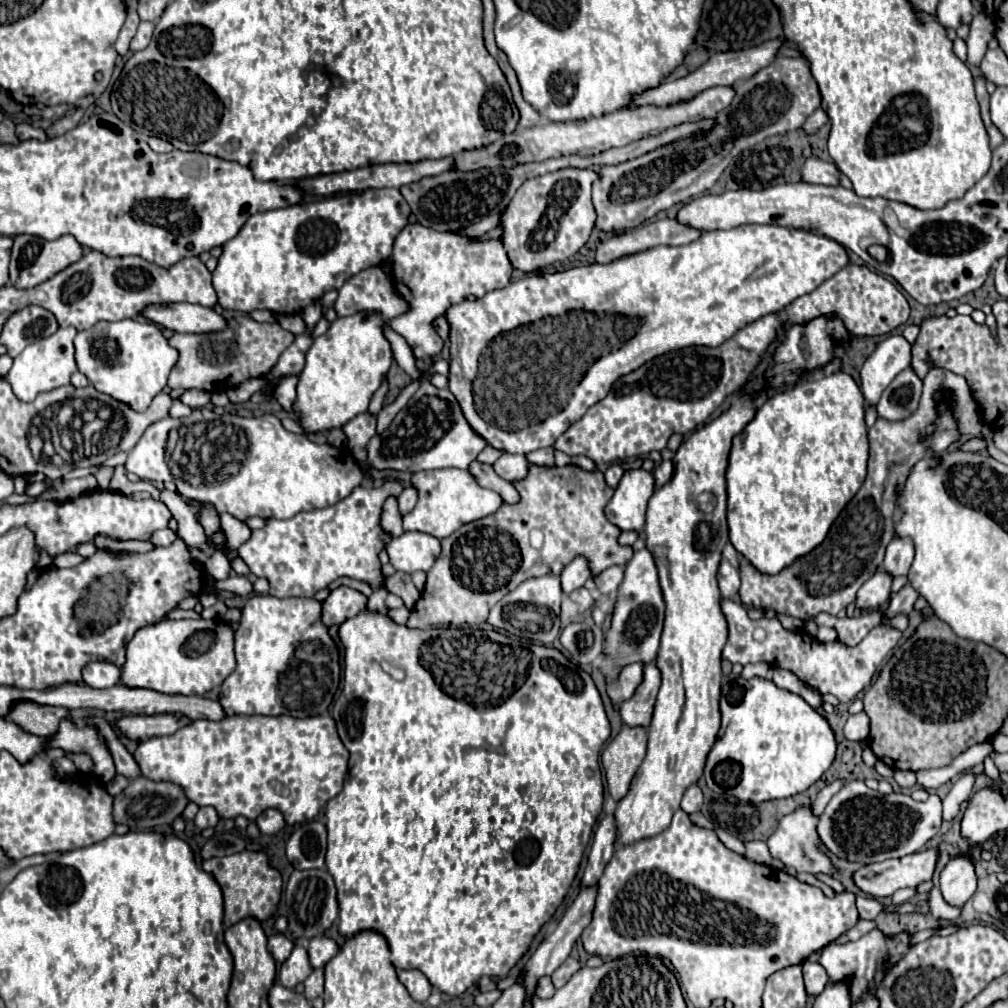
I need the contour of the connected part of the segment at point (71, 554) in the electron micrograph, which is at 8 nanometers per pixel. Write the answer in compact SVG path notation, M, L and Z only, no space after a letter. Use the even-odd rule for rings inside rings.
M70 550L66 553L60 554L54 558L53 564L57 568L71 568L78 566L85 560L84 557L77 554L75 551Z

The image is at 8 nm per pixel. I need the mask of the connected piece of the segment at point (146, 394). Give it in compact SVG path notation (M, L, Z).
M100 321L92 329L74 337L74 357L78 369L102 393L128 403L134 411L144 411L152 397L166 387L168 375L176 365L176 349L168 347L162 331L150 321Z

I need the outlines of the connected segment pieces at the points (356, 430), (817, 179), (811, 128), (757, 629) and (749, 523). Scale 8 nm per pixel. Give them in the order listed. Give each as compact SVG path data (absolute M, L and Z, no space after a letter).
M370 413L356 415L352 421L348 421L342 431L348 437L350 449L354 449L354 457L362 469L364 475L368 475L368 459L366 459L366 445L376 433L376 417Z
M810 157L804 161L800 169L800 181L804 183L822 183L822 185L838 185L838 167L834 163L822 161L818 157Z
M818 107L808 119L806 119L806 123L804 123L804 129L808 131L808 133L814 133L816 129L820 129L824 123L828 123L828 115L826 115L826 111L822 109L822 107Z
M724 599L722 611L728 621L728 643L722 651L722 657L730 663L768 663L772 667L782 667L798 675L804 683L818 689L820 693L832 693L838 697L840 703L850 703L856 699L858 693L864 691L866 685L870 685L874 673L882 665L884 657L896 647L902 633L890 625L878 625L874 627L862 643L856 647L846 647L840 641L820 643L818 639L810 637L802 631L788 631L780 625L778 619L750 619L746 613L746 607L742 603Z
M836 371L828 377L812 379L812 381L800 381L790 389L778 391L772 397L766 399L764 405L756 409L754 419L744 427L742 433L738 433L732 439L732 451L730 461L726 469L726 483L728 483L728 529L730 529L730 543L736 547L740 555L744 555L760 573L774 575L776 571L782 571L796 559L796 555L804 555L804 551L812 551L812 547L818 547L824 541L824 535L828 533L828 527L832 527L832 519L840 515L840 511L846 507L848 499L856 495L860 489L860 483L864 483L866 475L866 461L868 461L868 435L864 425L864 397L852 375Z

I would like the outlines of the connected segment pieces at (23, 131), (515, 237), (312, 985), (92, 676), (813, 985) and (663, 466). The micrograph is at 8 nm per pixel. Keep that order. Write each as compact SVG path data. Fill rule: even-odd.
M18 123L16 125L16 137L20 141L28 141L28 139L38 139L38 141L44 141L46 139L46 133L42 129L36 129L28 123Z
M560 169L524 181L500 215L502 247L514 269L534 273L572 257L590 237L596 221L590 187L598 175L590 169Z
M314 969L312 975L304 981L304 995L308 1001L314 1001L316 997L320 997L324 991L324 971L322 969Z
M92 661L84 667L82 677L86 685L104 689L104 687L114 687L120 683L120 667L106 663L106 661Z
M804 961L804 985L806 985L806 993L808 995L818 995L826 983L828 983L828 975L824 971L824 967L820 963L810 963Z
M662 461L654 469L654 485L656 485L656 489L660 489L664 483L668 483L670 477L672 477L672 461Z

